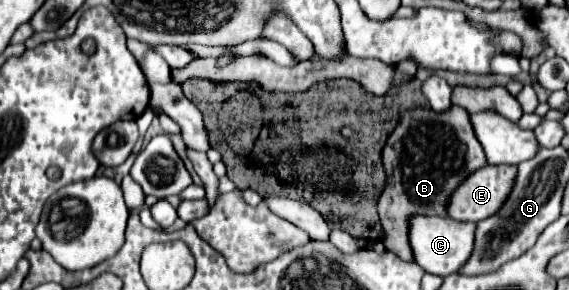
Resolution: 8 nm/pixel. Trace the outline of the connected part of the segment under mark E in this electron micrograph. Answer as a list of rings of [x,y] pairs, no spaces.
[[[485,166],[471,174],[451,196],[451,204],[447,208],[449,216],[459,222],[479,222],[487,216],[495,216],[499,208],[503,208],[503,200],[511,194],[511,188],[515,186],[517,166]]]

